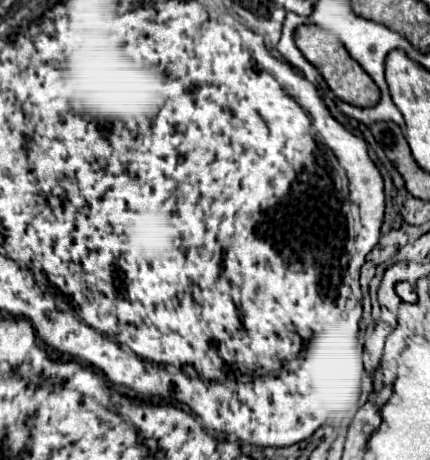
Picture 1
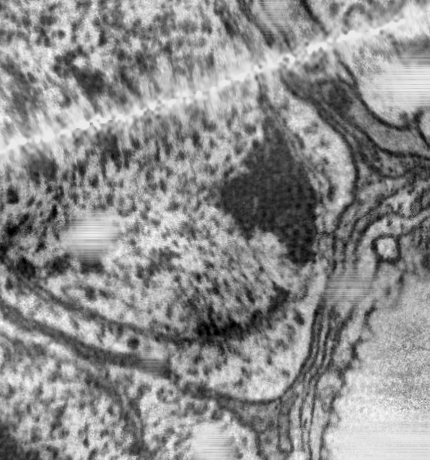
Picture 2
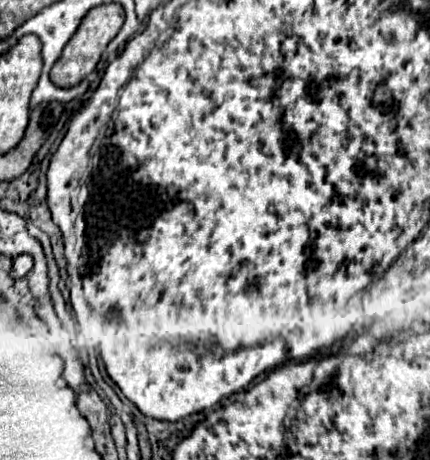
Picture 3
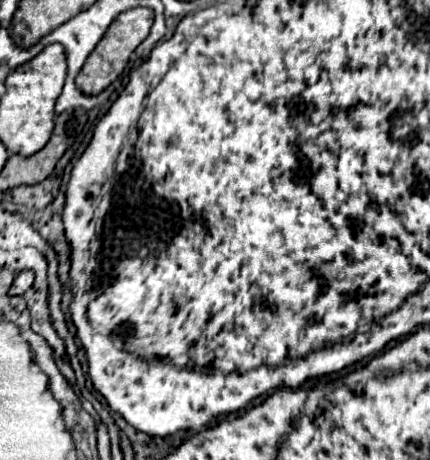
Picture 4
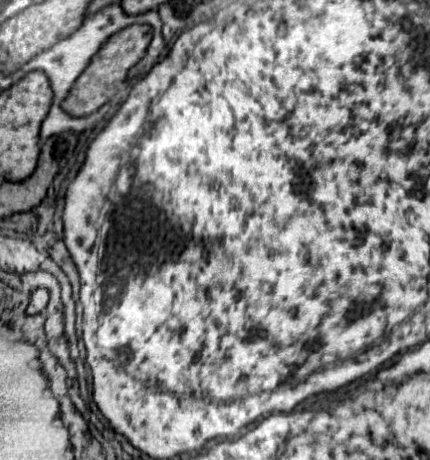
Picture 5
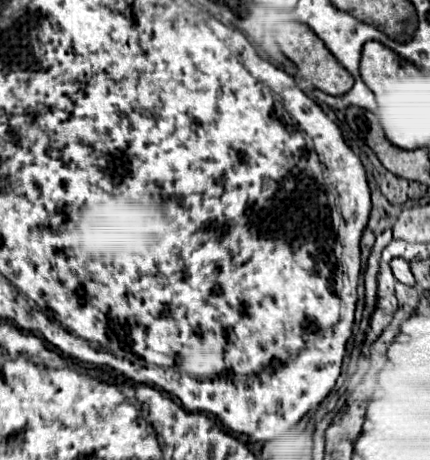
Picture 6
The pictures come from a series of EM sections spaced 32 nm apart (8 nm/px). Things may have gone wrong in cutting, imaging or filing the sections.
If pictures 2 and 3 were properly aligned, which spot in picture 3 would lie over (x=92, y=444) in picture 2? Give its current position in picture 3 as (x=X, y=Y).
(x=335, y=446)

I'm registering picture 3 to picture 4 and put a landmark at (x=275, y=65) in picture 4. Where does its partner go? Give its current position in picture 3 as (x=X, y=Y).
(x=249, y=40)

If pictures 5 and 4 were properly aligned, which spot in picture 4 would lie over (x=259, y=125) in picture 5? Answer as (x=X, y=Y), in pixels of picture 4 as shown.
(x=264, y=112)

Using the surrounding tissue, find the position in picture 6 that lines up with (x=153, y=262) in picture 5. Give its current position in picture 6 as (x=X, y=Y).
(x=282, y=235)

